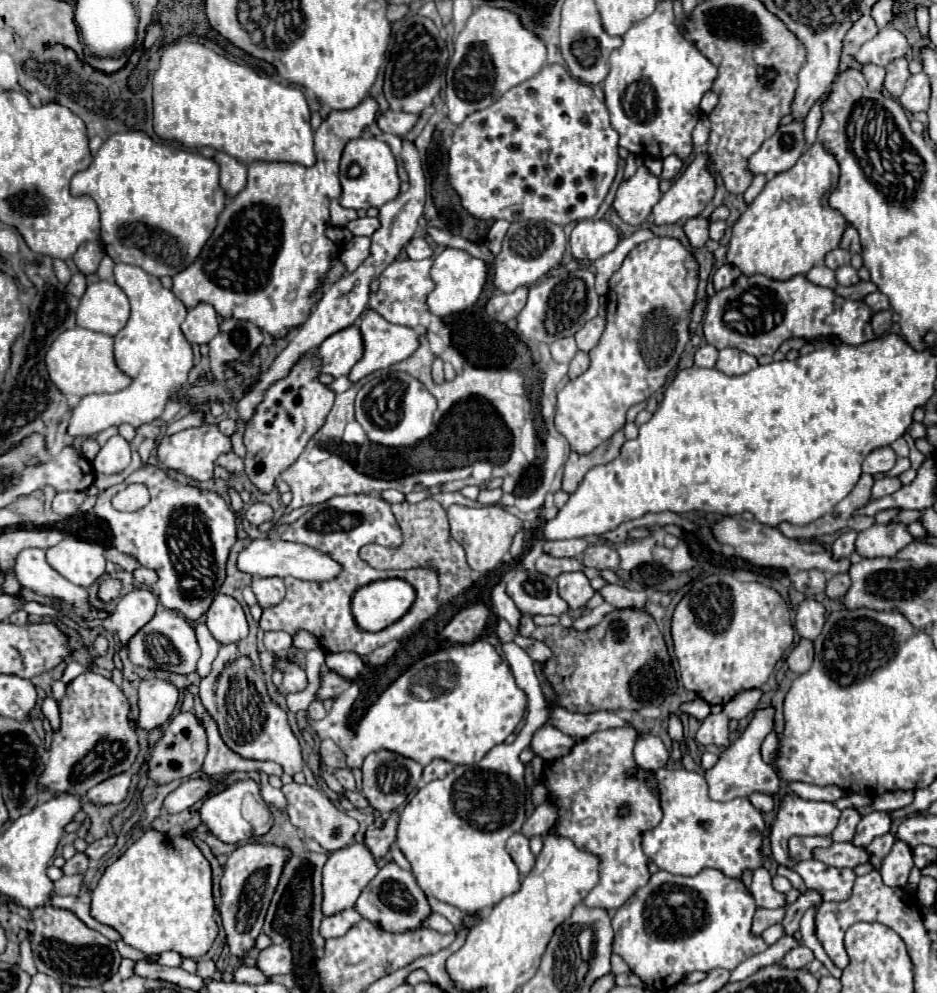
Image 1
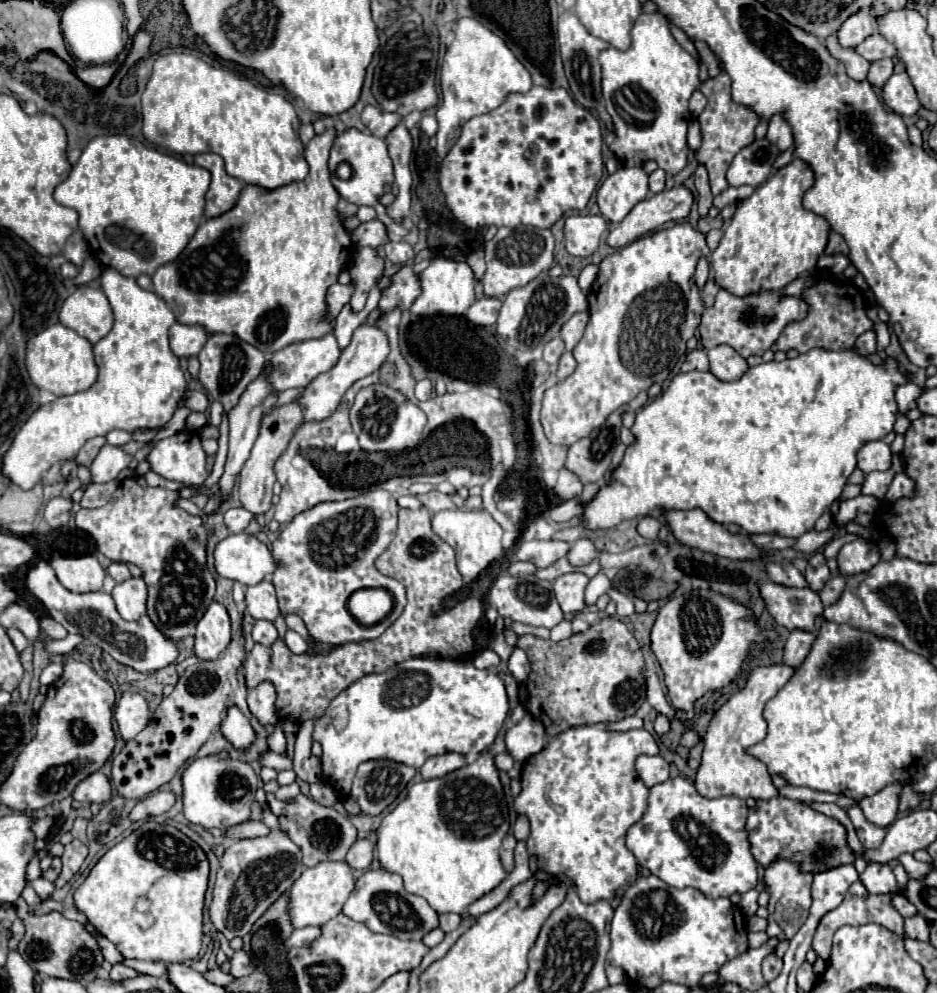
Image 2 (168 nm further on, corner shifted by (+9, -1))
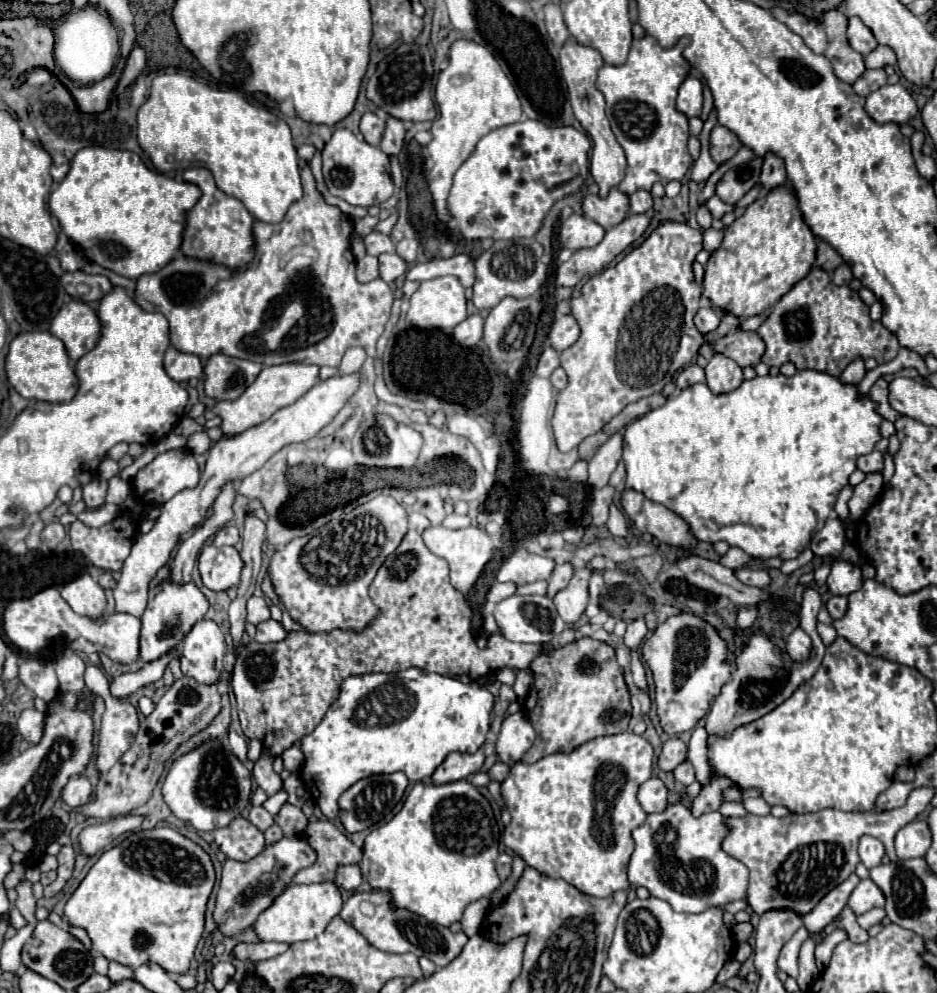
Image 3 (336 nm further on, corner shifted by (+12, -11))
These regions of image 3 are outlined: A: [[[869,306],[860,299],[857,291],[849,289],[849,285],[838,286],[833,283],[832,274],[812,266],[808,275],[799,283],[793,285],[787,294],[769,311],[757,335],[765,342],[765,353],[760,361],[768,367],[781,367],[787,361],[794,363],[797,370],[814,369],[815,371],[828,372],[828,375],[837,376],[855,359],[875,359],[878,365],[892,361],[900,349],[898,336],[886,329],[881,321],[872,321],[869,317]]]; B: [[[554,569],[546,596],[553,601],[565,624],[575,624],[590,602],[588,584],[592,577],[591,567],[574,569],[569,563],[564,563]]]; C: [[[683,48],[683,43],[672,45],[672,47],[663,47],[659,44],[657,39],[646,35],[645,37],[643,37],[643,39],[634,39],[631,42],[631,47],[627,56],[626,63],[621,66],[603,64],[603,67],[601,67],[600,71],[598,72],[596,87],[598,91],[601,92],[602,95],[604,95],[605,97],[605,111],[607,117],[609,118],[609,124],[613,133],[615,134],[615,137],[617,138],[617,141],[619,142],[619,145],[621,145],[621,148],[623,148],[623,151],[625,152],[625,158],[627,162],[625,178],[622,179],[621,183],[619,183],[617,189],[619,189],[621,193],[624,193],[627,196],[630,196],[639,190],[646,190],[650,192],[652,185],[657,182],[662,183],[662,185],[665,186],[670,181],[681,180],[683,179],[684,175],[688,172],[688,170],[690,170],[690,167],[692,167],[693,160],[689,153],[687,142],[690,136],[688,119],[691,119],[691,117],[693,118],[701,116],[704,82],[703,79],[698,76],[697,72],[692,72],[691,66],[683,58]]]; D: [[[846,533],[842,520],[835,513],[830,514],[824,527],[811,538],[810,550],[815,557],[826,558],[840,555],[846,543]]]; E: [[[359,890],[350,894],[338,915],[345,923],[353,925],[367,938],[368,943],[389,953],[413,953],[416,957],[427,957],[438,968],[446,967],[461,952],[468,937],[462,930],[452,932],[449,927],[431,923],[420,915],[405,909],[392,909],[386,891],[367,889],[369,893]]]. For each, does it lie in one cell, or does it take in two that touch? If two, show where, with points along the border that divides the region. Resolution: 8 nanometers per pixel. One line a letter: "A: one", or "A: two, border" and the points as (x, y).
A: one
B: two, border (574, 569), (566, 585), (552, 599)
C: two, border (692, 72), (680, 83), (675, 98), (675, 107), (688, 118)
D: one
E: one

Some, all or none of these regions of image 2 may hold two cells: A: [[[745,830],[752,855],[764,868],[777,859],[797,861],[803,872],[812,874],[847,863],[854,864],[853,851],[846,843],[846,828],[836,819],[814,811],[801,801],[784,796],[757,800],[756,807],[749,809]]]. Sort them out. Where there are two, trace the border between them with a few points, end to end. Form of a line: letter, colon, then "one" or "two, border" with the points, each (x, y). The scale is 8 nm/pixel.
A: one

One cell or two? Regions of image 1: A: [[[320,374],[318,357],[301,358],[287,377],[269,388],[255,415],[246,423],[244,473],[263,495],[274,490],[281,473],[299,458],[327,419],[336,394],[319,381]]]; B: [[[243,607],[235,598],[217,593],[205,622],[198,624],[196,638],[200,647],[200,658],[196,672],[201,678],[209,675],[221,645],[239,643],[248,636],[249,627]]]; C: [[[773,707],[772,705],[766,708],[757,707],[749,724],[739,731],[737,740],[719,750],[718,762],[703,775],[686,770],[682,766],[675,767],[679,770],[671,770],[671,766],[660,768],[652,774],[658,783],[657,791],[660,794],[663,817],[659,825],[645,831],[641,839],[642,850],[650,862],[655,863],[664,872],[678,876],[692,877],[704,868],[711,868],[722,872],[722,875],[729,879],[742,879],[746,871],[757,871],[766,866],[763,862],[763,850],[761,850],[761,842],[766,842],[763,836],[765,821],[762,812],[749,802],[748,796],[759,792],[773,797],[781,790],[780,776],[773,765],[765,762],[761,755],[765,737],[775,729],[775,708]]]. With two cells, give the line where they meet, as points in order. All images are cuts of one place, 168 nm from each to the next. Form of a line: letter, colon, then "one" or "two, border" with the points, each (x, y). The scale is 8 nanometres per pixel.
A: one
B: two, border (204, 622), (212, 637), (220, 645)
C: two, border (703, 774), (707, 785), (707, 793), (713, 799), (724, 801), (735, 797), (747, 798)

